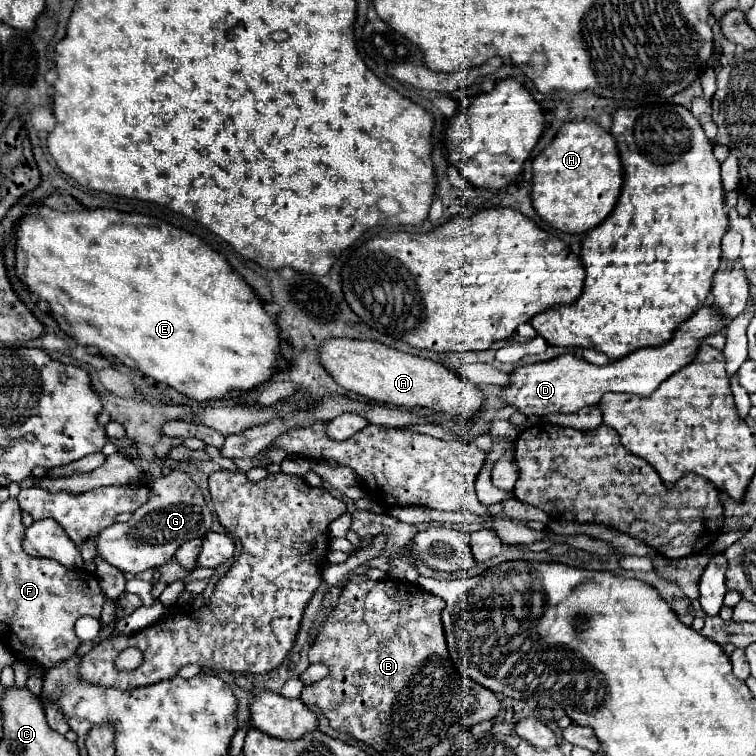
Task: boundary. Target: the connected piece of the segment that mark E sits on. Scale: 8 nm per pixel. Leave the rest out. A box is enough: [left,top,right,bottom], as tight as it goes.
[15,206,281,402]

